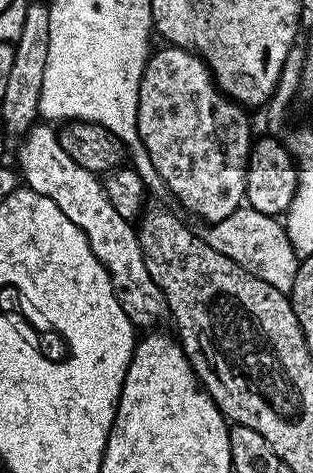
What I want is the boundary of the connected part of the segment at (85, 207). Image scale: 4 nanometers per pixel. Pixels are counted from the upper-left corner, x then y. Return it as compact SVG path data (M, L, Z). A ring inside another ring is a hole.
M34 125L20 140L22 143L17 151L16 166L24 186L43 197L51 197L51 201L63 209L63 214L79 225L83 237L87 237L87 245L91 245L91 253L95 253L97 260L107 269L115 297L119 305L123 305L123 313L127 313L134 328L156 328L153 326L161 318L166 318L169 306L165 294L159 285L155 285L155 281L151 281L151 273L147 273L147 264L143 262L143 249L139 249L134 224L119 217L115 205L111 205L107 197L104 182L92 171L83 169L83 165L75 165L75 161L67 157L63 145L59 145L57 131L49 127L52 126Z

